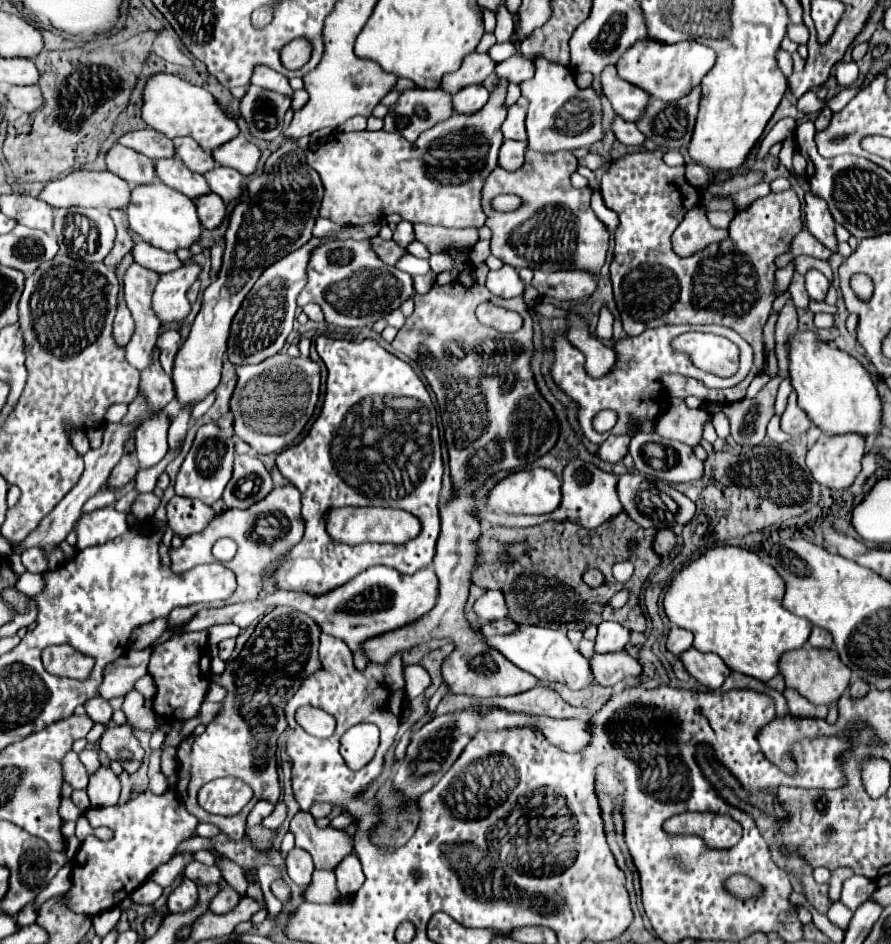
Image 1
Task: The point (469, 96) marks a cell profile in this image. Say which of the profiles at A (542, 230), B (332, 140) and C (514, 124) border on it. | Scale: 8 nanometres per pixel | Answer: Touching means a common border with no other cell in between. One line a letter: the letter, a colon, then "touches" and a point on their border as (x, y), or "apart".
A: apart
B: touches (477, 111)
C: apart

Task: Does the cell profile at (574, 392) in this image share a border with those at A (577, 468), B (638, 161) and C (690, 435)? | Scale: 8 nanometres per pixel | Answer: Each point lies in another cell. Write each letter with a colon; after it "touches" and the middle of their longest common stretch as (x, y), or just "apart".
A: apart
B: touches (709, 323)
C: touches (661, 415)

